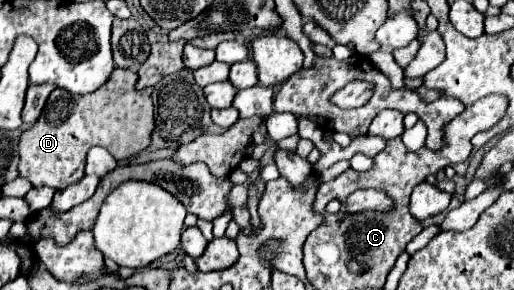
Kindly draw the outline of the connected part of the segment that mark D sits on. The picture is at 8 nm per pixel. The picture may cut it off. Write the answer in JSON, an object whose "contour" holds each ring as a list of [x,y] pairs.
{"contour":[[[116,68],[110,80],[92,94],[76,96],[56,88],[48,96],[40,120],[20,134],[20,176],[30,180],[36,188],[50,186],[54,190],[64,190],[82,180],[86,154],[92,146],[106,148],[116,160],[126,160],[142,152],[150,144],[150,134],[154,130],[154,104],[152,88],[136,90],[136,80],[138,74],[134,70]]]}

